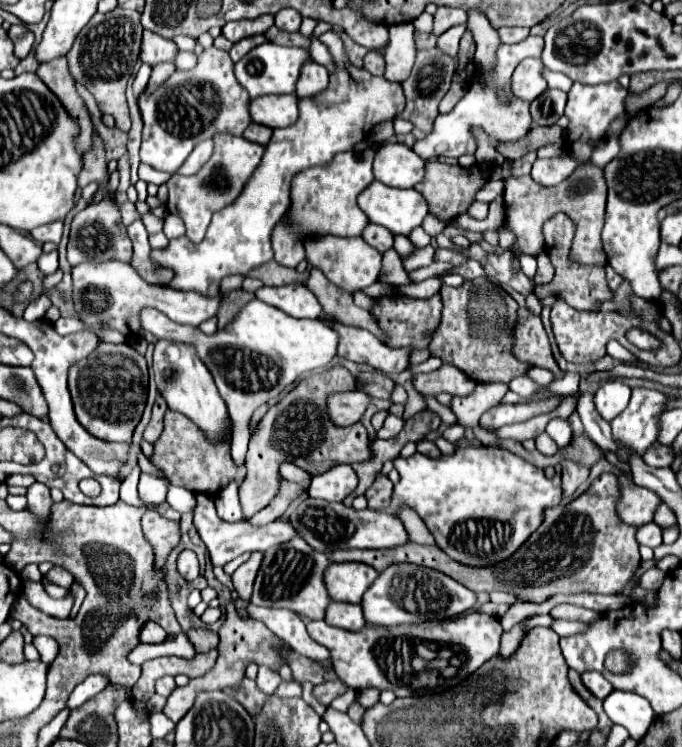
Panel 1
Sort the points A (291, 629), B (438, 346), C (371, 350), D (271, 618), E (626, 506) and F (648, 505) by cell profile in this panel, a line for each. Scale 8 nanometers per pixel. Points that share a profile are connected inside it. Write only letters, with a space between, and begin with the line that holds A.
A D
B
C
E F

